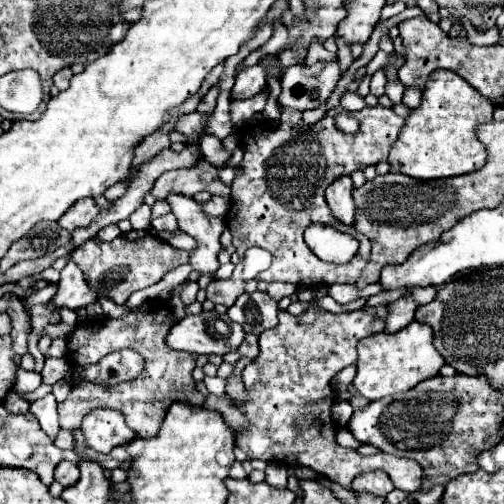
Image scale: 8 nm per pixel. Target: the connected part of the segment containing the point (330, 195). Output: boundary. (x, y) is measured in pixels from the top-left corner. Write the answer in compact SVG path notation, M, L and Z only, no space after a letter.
M341 176L325 192L325 198L327 198L327 204L333 212L333 216L347 226L353 224L353 216L355 216L355 202L351 196L351 190L353 190L351 178Z

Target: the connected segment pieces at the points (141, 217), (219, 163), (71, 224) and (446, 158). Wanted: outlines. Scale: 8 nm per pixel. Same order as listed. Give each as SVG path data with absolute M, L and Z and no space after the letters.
M147 204L139 206L139 210L135 210L131 216L129 216L129 222L135 230L149 230L149 222L151 222L151 208Z
M201 136L201 152L203 158L215 168L225 168L227 162L231 160L231 152L227 152L221 140L215 136Z
M83 198L75 202L75 206L71 206L71 210L67 210L67 214L63 214L63 218L59 218L57 222L61 228L73 232L75 228L87 228L97 212L99 206L93 202L93 198Z
M433 70L427 84L423 86L421 106L415 108L411 116L405 120L401 134L389 152L387 162L391 164L391 172L399 172L417 180L439 180L439 178L469 174L483 168L487 150L483 150L483 144L477 140L475 128L477 124L489 122L491 118L493 118L491 102L487 102L487 98L483 98L471 84L467 84L463 78L459 78L451 70Z

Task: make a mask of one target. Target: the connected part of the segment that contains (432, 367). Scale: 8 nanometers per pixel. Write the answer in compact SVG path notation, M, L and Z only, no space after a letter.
M411 322L397 334L379 332L369 338L363 338L357 346L359 360L357 360L357 376L353 386L369 400L379 400L403 390L413 388L415 384L429 380L439 374L439 368L445 364L443 356L433 346L431 326Z

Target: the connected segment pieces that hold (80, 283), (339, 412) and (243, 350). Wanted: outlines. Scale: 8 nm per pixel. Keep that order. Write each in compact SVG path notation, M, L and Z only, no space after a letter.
M67 262L67 266L61 270L59 290L53 302L57 304L57 308L69 306L71 310L97 302L97 290L87 284L81 268L75 262Z
M343 400L335 402L335 406L333 406L333 418L335 418L335 422L339 426L345 426L349 422L351 414L353 414L353 406L349 402L343 402Z
M247 334L243 346L237 350L239 356L245 356L245 358L251 358L255 360L257 354L259 354L259 344L257 344L257 336L255 334Z

